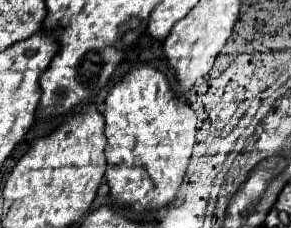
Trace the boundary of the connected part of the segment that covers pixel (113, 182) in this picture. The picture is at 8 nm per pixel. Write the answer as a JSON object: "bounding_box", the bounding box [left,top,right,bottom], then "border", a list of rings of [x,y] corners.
{"bounding_box":[105,64,197,212],"border":[[[135,64],[111,86],[105,98],[105,156],[111,196],[135,212],[157,210],[171,200],[183,182],[197,132],[197,114],[171,90],[163,72],[151,64]]]}

